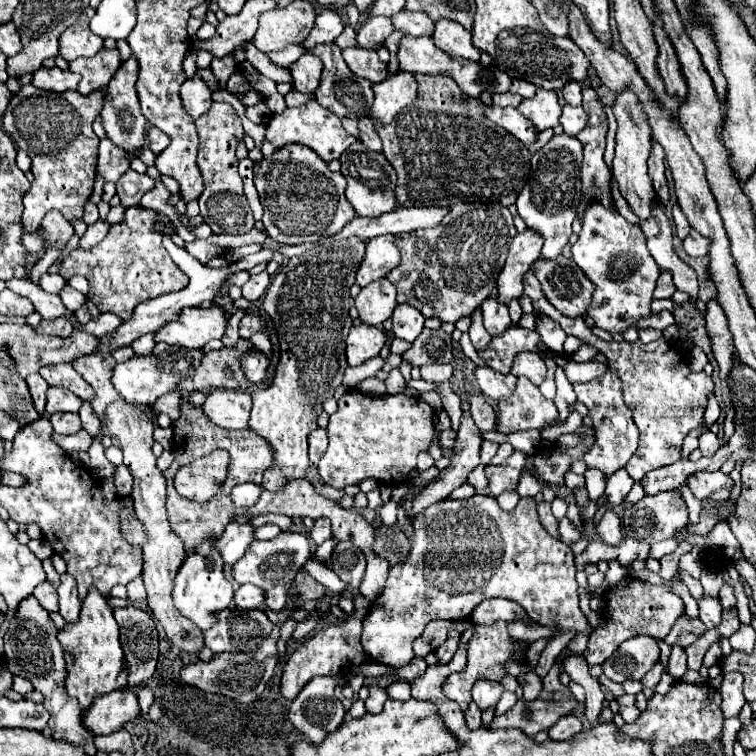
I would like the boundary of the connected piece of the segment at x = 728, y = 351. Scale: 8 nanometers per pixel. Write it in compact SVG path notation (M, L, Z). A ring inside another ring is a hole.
M709 300L707 304L707 312L705 312L705 320L707 320L707 332L709 338L713 342L713 354L715 360L719 364L719 376L721 380L725 380L731 372L731 358L733 358L733 336L727 328L727 316L723 312L723 308L719 306L717 300Z

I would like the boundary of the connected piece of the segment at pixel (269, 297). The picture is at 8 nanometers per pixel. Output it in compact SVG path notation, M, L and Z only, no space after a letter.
M347 238L341 242L329 242L321 244L311 252L305 252L303 256L293 258L291 262L285 262L279 272L273 276L265 298L263 298L263 310L271 316L279 346L281 346L281 360L275 370L273 384L267 390L255 390L251 392L253 408L249 418L249 430L259 434L269 448L273 450L273 462L263 472L263 488L265 490L281 490L289 480L305 478L305 472L309 468L307 458L307 436L311 430L317 428L317 418L323 412L323 402L333 398L335 390L341 386L343 372L347 368L345 360L345 338L351 328L351 316L349 316L349 288L355 282L355 270L359 268L359 262L363 260L365 244L359 238Z

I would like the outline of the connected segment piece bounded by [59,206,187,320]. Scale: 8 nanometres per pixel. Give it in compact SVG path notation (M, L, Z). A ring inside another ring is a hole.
M131 206L131 208L127 208L125 222L113 224L109 228L107 236L97 246L93 246L91 250L87 250L87 252L83 252L83 250L71 252L65 258L65 262L61 264L59 274L65 280L69 280L75 274L85 276L89 280L89 294L87 294L87 298L95 302L95 306L99 308L99 312L117 314L121 320L131 318L135 306L141 304L141 302L145 302L145 300L157 298L157 296L167 294L167 292L183 290L183 286L187 286L187 276L177 268L177 264L171 260L171 256L163 248L161 234L159 232L153 232L153 224L155 222L157 222L157 212L153 212L149 208L143 208L143 206Z

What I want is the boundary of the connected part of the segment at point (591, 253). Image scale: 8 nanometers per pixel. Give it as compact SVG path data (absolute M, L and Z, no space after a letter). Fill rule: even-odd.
M595 202L585 210L579 240L571 250L575 264L595 284L593 302L587 314L599 328L623 334L639 318L651 314L649 306L661 270L647 250L645 234L637 226L629 224L619 212L607 210Z

